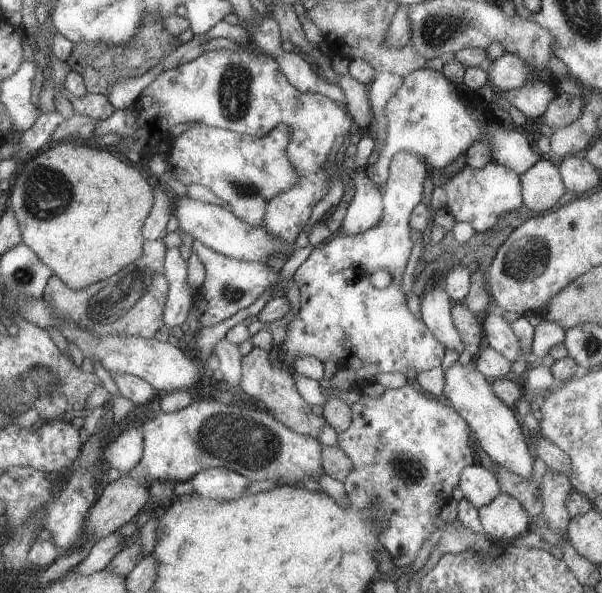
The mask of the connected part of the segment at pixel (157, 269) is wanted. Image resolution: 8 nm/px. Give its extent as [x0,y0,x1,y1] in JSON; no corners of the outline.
[43,239,168,338]

